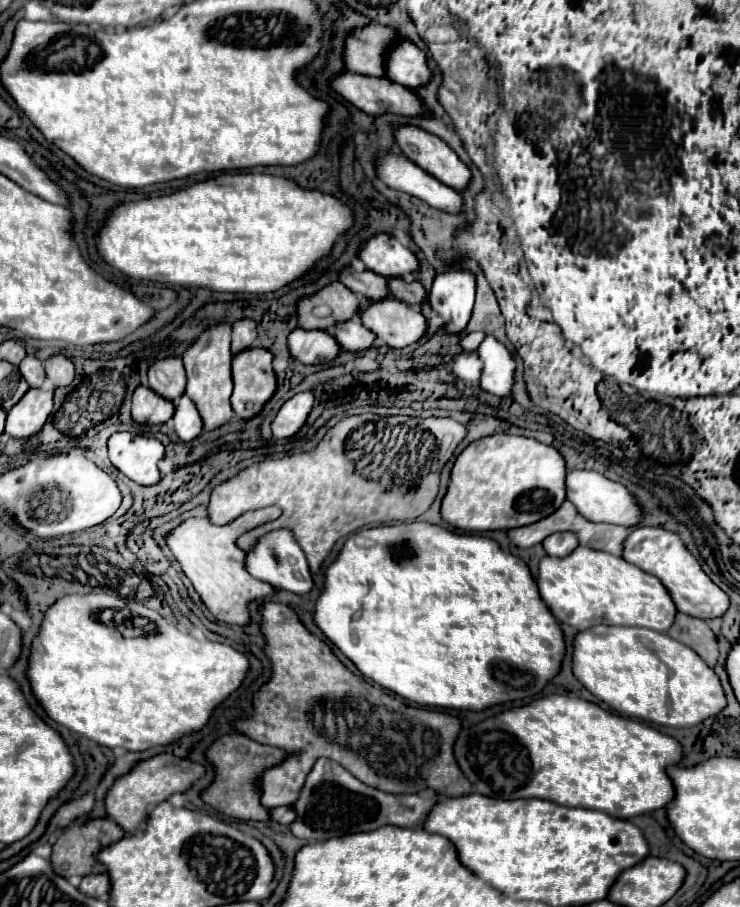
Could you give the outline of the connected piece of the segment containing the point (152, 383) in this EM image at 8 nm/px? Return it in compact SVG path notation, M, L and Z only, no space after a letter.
M169 356L149 368L149 388L163 398L177 400L185 392L185 368L181 358Z

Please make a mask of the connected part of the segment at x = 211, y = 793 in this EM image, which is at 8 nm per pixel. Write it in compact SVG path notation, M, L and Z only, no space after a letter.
M239 734L221 736L221 740L215 740L207 748L207 760L215 768L215 778L201 792L203 802L213 806L219 812L231 816L231 818L239 818L239 820L267 820L269 814L267 814L267 808L263 808L259 804L259 792L257 792L255 784L257 784L259 774L265 768L275 766L283 756L285 756L283 750L273 748L273 746L257 744L257 742L253 742L253 740L245 738L245 736L239 736Z

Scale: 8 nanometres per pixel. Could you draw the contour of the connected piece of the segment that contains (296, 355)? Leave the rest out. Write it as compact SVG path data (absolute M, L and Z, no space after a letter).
M295 328L287 336L289 352L293 360L301 364L329 362L339 354L339 344L327 330L303 330Z

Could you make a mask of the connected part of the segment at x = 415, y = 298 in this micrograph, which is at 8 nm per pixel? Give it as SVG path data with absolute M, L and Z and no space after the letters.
M411 276L411 278L389 278L387 280L389 296L407 302L407 304L421 304L425 298L423 286Z

